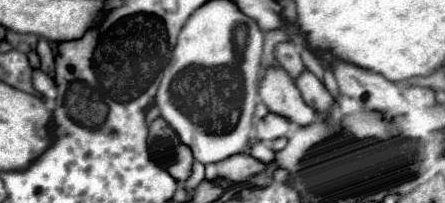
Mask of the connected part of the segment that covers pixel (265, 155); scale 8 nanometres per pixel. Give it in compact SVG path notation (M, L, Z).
M258 141L258 143L250 149L250 155L256 157L258 161L262 161L262 163L270 163L270 161L274 161L274 151L272 151L266 143L262 143L262 141Z

